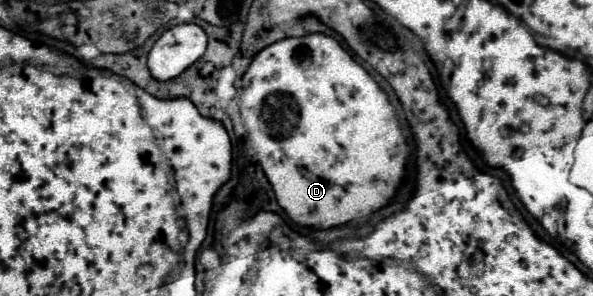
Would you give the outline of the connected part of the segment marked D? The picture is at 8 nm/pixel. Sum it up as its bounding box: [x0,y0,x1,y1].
[240,33,406,229]

